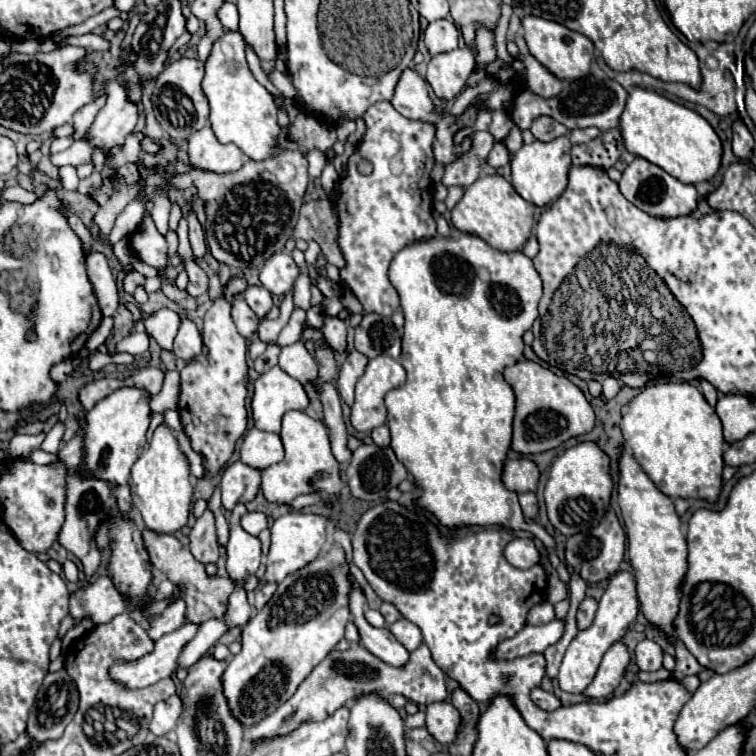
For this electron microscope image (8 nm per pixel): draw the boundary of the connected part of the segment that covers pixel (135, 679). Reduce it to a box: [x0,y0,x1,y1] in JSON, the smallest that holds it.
[108,623,198,689]

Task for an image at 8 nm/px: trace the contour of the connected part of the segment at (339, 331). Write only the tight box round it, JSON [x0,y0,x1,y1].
[322,315,348,351]

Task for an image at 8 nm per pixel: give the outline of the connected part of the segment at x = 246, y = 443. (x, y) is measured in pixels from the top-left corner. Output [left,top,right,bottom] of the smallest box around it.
[240,429,284,469]

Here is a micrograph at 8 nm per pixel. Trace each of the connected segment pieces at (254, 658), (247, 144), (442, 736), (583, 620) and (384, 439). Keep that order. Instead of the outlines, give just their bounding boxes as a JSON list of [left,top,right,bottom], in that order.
[[222,545,352,725],[202,43,278,159],[426,701,460,745],[576,597,596,629],[372,425,390,447]]

